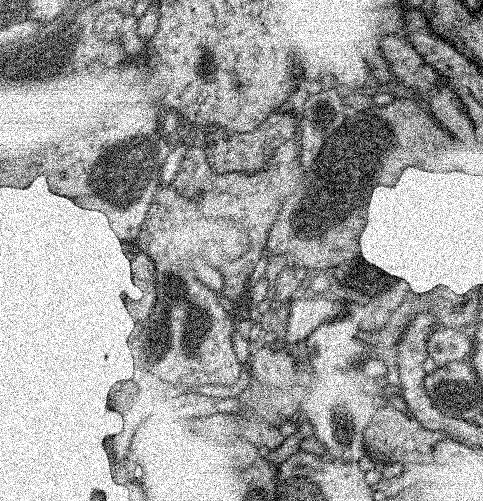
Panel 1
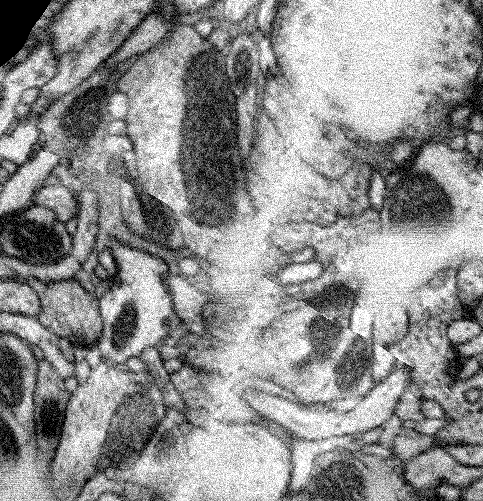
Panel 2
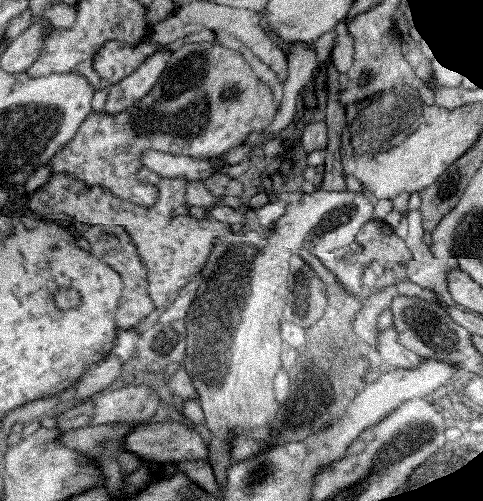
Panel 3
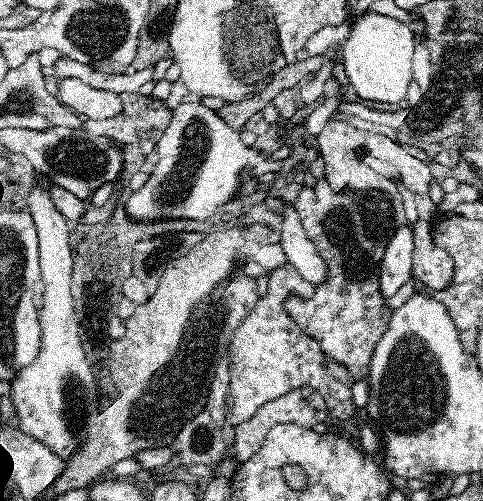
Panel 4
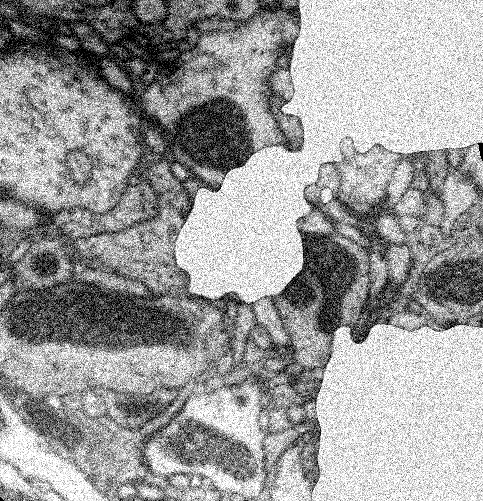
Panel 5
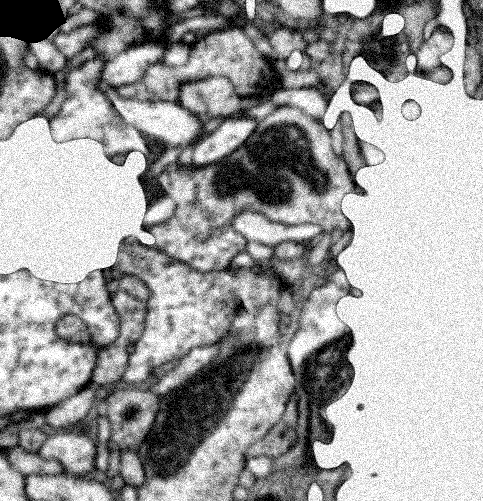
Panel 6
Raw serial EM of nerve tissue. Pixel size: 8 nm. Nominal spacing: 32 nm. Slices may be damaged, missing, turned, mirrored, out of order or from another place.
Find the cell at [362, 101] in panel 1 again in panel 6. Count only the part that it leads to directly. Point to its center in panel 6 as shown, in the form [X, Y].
[131, 468]

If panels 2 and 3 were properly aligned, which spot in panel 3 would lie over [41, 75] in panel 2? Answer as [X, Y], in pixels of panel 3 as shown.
[331, 469]

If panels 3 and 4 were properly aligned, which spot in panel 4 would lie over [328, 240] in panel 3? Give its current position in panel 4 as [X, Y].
[175, 158]

